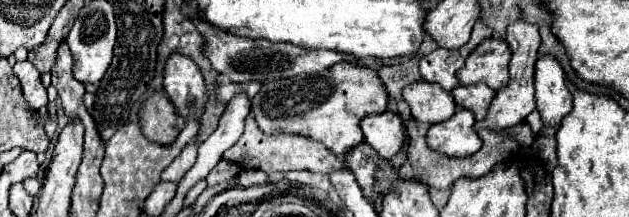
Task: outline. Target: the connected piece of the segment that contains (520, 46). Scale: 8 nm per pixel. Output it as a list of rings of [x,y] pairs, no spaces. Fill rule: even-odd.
[[[523,18],[509,24],[505,30],[505,42],[511,48],[511,62],[509,62],[509,84],[497,92],[489,114],[483,122],[477,122],[475,128],[509,128],[515,126],[519,122],[523,122],[527,118],[527,114],[535,108],[535,90],[533,90],[533,74],[535,74],[535,60],[537,60],[537,50],[541,46],[541,38],[539,38],[539,28],[525,22]]]

